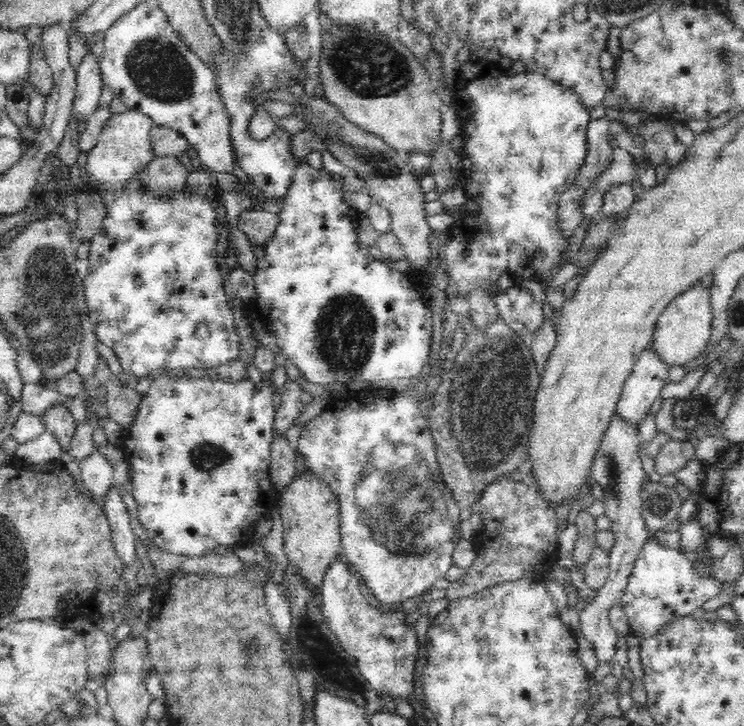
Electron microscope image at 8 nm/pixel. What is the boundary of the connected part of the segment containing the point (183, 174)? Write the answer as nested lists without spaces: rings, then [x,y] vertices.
[[[178,156],[158,157],[148,166],[144,176],[144,185],[148,191],[166,197],[184,191],[188,186],[188,176],[191,171]]]

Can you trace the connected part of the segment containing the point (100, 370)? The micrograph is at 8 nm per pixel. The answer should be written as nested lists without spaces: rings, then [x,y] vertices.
[[[104,356],[99,357],[92,377],[95,383],[106,387],[109,418],[123,428],[129,428],[138,414],[144,394],[121,385],[118,377],[110,371],[108,360]]]

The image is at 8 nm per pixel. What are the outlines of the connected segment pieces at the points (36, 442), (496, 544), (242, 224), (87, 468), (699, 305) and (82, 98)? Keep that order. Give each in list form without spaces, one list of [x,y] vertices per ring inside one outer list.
[[[45,431],[37,438],[19,443],[14,456],[35,465],[44,465],[60,459],[61,453],[60,441],[52,432]]]
[[[524,467],[492,483],[484,491],[476,510],[484,518],[483,528],[474,537],[480,552],[467,573],[451,582],[446,589],[449,600],[470,596],[495,584],[518,580],[522,576],[545,572],[545,556],[556,547],[560,528],[555,510],[546,508],[546,504],[541,502],[534,477]]]
[[[244,211],[240,217],[237,229],[244,233],[248,240],[255,246],[262,246],[265,249],[267,244],[275,237],[281,220],[278,220],[279,214],[274,212]]]
[[[94,452],[84,460],[79,461],[83,485],[93,496],[101,498],[108,492],[113,482],[114,471],[106,456]]]
[[[700,284],[691,287],[681,294],[664,309],[656,322],[650,349],[656,353],[658,361],[666,367],[682,366],[702,353],[710,340],[711,325],[711,290]]]
[[[91,51],[76,69],[77,89],[70,121],[78,124],[78,122],[88,120],[89,116],[98,108],[105,82],[102,78],[101,65]]]

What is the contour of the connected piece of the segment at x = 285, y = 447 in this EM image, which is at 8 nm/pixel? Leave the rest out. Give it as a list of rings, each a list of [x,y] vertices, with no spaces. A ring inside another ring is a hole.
[[[284,437],[273,439],[269,466],[273,486],[280,491],[289,487],[290,483],[297,477],[296,466],[298,466],[298,458],[294,445]]]

